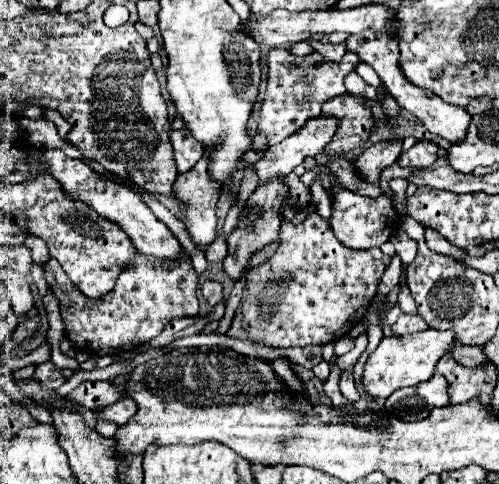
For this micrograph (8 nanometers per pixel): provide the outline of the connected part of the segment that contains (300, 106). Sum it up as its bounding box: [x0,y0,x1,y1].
[257,48,359,144]

